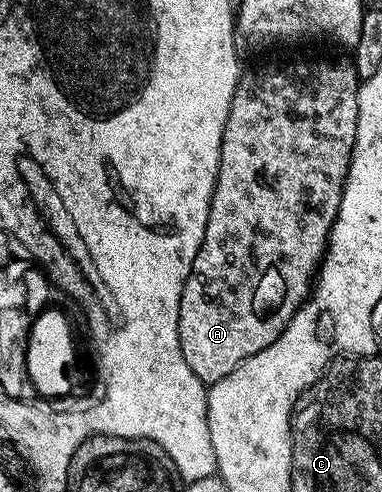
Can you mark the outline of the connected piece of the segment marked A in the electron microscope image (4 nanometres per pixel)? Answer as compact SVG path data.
M322 59L319 63L294 63L291 67L278 67L275 71L262 71L259 75L243 74L236 85L236 93L232 97L232 105L228 109L228 121L224 125L222 144L220 145L220 165L216 185L210 202L208 225L204 229L204 241L196 253L190 266L188 277L184 281L184 293L180 293L180 313L178 314L178 332L180 347L188 367L200 381L213 385L236 365L248 361L260 349L268 349L280 333L292 321L294 314L302 308L302 304L310 297L316 282L319 267L326 253L326 245L330 241L330 230L338 216L342 204L342 190L346 184L346 174L350 168L350 158L354 152L356 141L356 121L358 120L358 88L360 80L353 62L329 63Z

